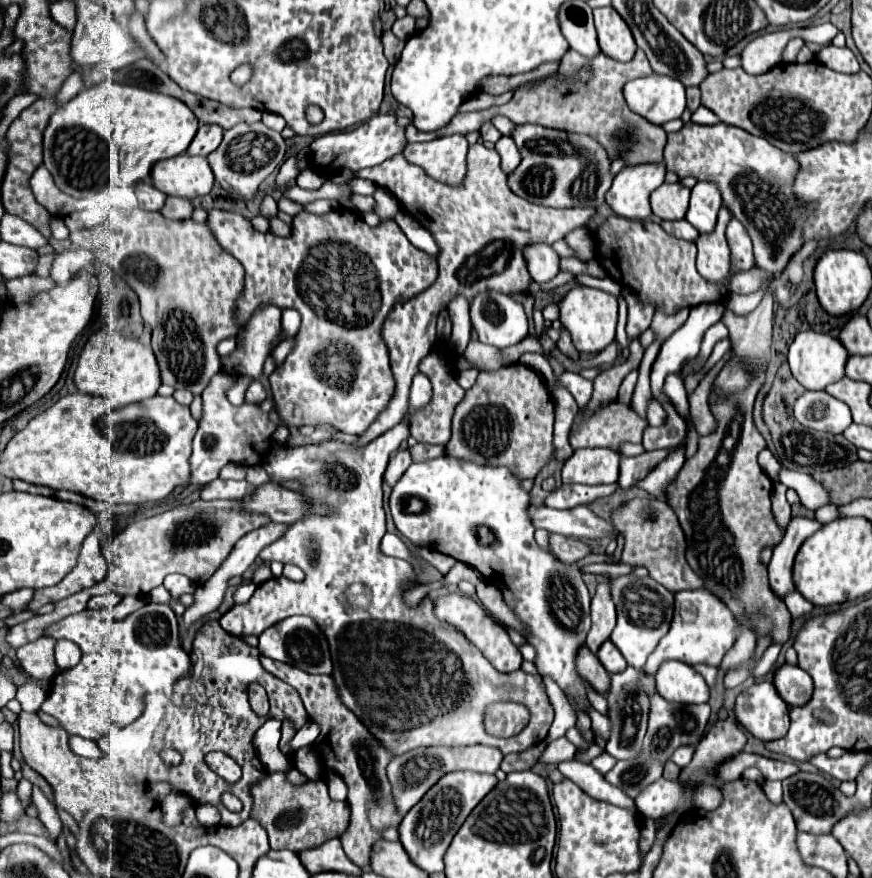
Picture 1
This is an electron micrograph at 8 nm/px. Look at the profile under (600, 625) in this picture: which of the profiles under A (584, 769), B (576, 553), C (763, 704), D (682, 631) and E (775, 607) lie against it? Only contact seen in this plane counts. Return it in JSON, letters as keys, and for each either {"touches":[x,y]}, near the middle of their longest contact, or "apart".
{"A":"apart","B":"apart","C":"apart","D":"apart","E":"apart"}

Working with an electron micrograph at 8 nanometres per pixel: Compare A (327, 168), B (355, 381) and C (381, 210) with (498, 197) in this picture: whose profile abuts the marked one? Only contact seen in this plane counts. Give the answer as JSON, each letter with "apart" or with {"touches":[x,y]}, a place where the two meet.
{"A":{"touches":[379,164]},"B":{"touches":[387,347]},"C":{"touches":[391,194]}}

